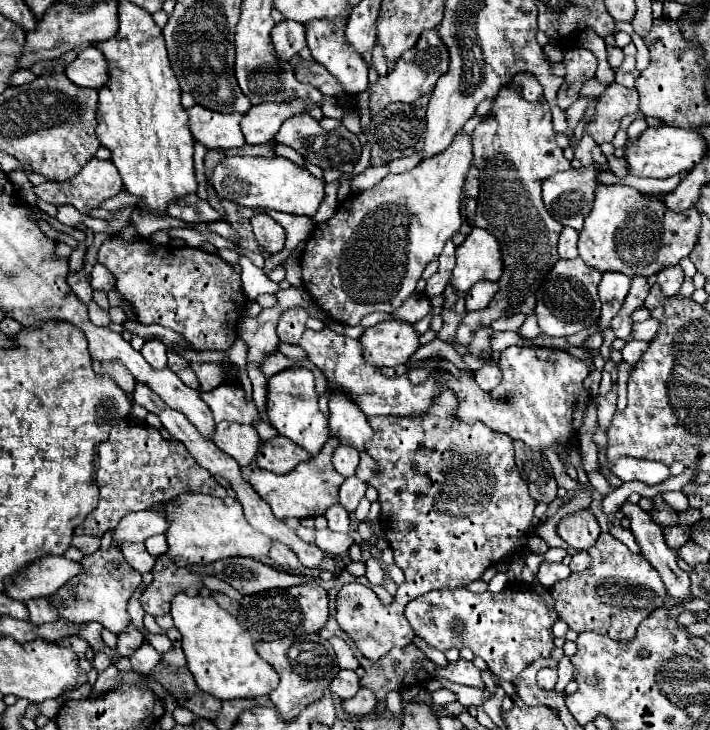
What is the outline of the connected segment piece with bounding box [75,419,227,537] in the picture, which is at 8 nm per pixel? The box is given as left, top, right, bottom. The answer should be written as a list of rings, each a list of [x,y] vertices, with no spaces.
[[[121,419],[111,427],[107,441],[99,445],[99,469],[97,485],[101,499],[95,511],[91,511],[85,521],[75,529],[75,535],[97,535],[115,529],[121,517],[131,511],[147,509],[157,501],[173,499],[181,493],[205,493],[215,497],[225,497],[227,491],[221,487],[211,473],[197,465],[197,461],[187,453],[187,447],[175,439],[163,439],[161,433],[143,423],[135,425],[131,419]]]

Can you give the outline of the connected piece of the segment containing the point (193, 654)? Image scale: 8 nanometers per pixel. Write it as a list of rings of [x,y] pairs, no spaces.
[[[179,593],[171,601],[171,617],[183,635],[187,667],[201,691],[225,701],[269,695],[279,685],[277,671],[257,655],[251,635],[231,613],[221,609],[213,597],[189,597]]]

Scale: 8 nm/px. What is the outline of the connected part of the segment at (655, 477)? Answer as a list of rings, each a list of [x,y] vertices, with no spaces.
[[[619,459],[613,467],[615,477],[623,481],[641,481],[647,485],[659,485],[671,477],[669,465],[659,461],[641,461],[641,459]]]

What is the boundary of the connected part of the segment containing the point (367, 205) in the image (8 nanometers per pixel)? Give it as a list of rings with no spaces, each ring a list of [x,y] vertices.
[[[459,131],[459,133],[455,135],[453,143],[451,143],[443,153],[439,153],[439,155],[427,159],[427,161],[421,161],[415,169],[411,169],[411,171],[407,171],[407,173],[401,173],[401,175],[391,175],[391,173],[389,173],[389,175],[383,177],[375,187],[371,187],[371,189],[367,189],[367,191],[363,191],[363,193],[357,193],[357,195],[353,193],[353,195],[349,195],[349,197],[337,207],[337,213],[335,213],[329,221],[319,223],[319,225],[315,227],[313,235],[311,235],[309,241],[307,241],[305,253],[303,253],[303,257],[301,257],[303,285],[305,285],[305,289],[317,299],[319,307],[321,307],[331,319],[335,319],[335,321],[339,321],[339,323],[345,323],[345,325],[359,325],[359,321],[361,321],[365,315],[369,315],[369,313],[375,313],[375,311],[387,311],[387,313],[391,313],[391,311],[395,311],[395,309],[415,291],[415,285],[417,285],[417,281],[421,279],[421,273],[423,273],[425,265],[431,263],[431,261],[435,261],[435,259],[439,257],[439,253],[443,251],[445,241],[451,239],[451,237],[459,231],[459,227],[461,227],[461,223],[463,223],[463,221],[461,221],[461,197],[463,197],[463,185],[465,185],[467,173],[469,173],[469,169],[471,169],[471,159],[473,159],[473,137],[467,135],[467,133],[463,133],[463,131]]]

